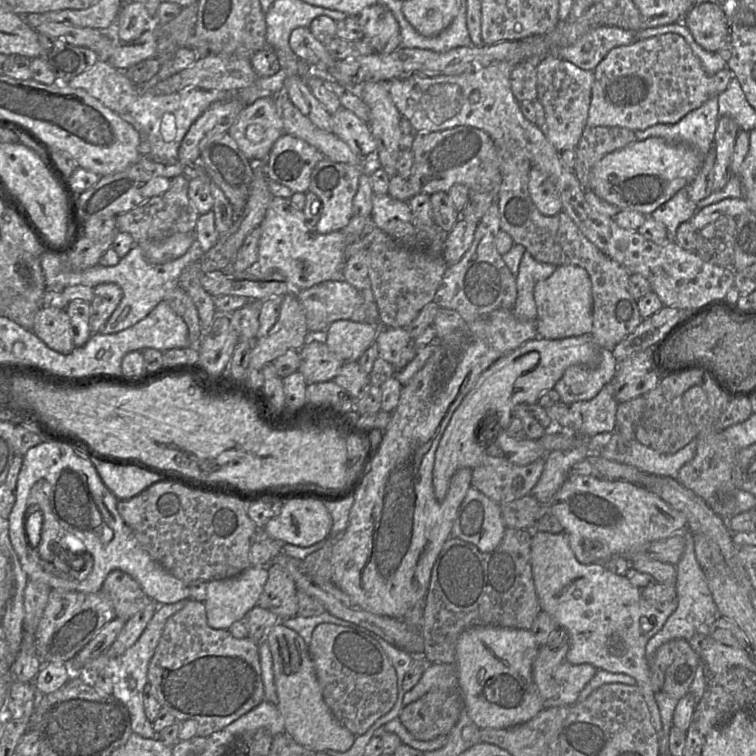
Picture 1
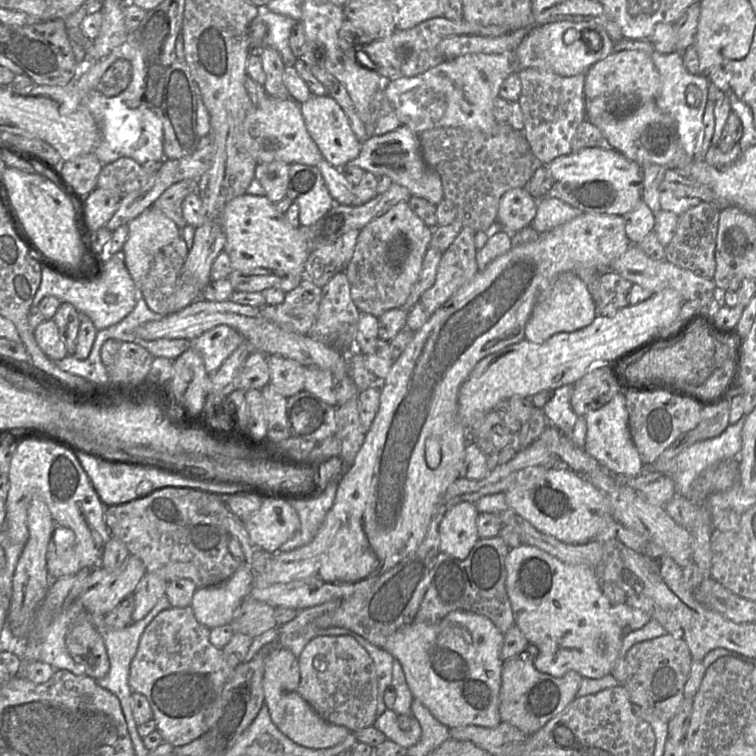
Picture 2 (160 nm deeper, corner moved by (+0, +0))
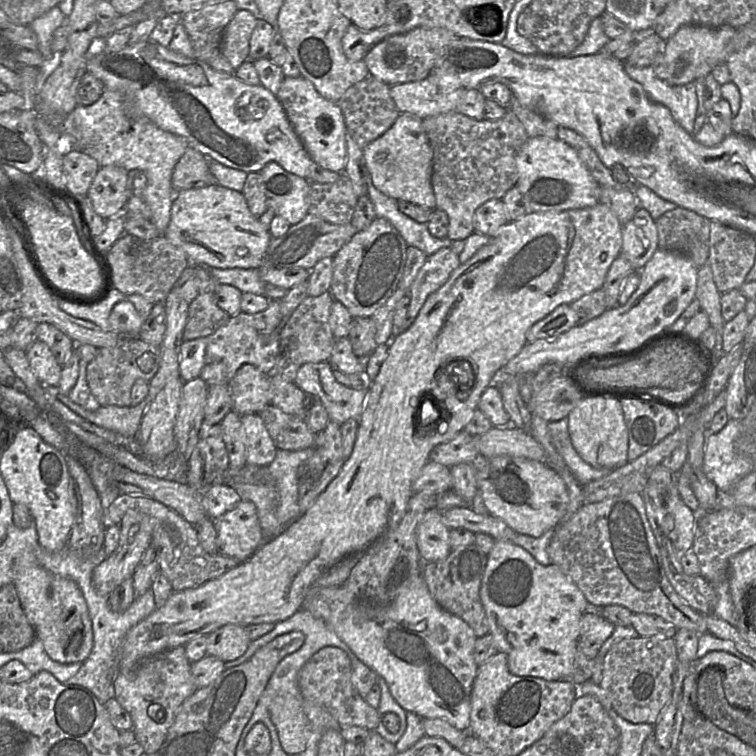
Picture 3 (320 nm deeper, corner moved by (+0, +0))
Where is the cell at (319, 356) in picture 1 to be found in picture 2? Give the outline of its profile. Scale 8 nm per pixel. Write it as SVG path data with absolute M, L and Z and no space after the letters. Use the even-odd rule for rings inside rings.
M268 355L269 383L287 399L304 390L305 369L298 362L280 355Z

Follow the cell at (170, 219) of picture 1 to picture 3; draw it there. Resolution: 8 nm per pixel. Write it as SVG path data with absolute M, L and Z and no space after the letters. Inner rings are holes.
M191 147L186 149L175 165L171 182L174 193L217 184L208 169L207 158Z

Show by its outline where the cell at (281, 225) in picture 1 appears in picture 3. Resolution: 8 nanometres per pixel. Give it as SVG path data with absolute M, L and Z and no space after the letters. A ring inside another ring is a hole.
M217 184L174 193L170 221L163 236L184 252L190 266L206 265L218 269L260 269L263 256L272 240L269 228L265 228L252 215L241 192Z

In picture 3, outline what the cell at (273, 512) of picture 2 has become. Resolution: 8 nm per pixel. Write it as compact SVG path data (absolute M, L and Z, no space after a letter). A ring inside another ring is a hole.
M240 501L235 508L213 519L217 531L218 554L237 559L239 562L248 560L265 542L265 537L258 518L256 505L252 502Z

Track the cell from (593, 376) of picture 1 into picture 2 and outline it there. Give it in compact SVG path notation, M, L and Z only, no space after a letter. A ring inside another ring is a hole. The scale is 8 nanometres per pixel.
M564 385L555 389L551 399L542 408L549 423L569 438L579 417L571 407L573 390L573 385Z

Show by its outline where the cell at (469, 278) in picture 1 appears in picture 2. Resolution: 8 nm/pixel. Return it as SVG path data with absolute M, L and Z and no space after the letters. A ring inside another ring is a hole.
M463 227L443 252L434 285L426 290L418 301L428 314L432 315L479 271L475 234L476 231L472 228Z

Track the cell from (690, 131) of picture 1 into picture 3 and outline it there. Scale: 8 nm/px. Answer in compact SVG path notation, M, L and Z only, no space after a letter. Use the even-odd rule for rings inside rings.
M625 64L625 69L630 78L642 85L650 99L668 108L674 120L693 135L698 108L695 83L669 85L657 77L652 66L637 68Z

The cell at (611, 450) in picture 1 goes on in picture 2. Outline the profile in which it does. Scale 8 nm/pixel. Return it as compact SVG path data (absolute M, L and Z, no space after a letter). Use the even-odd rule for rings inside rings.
M743 415L735 424L729 424L720 435L696 442L667 461L654 461L651 464L644 464L644 471L657 471L669 475L674 481L675 492L690 499L691 486L706 468L719 460L739 455L742 447L742 429L746 418L747 416Z

